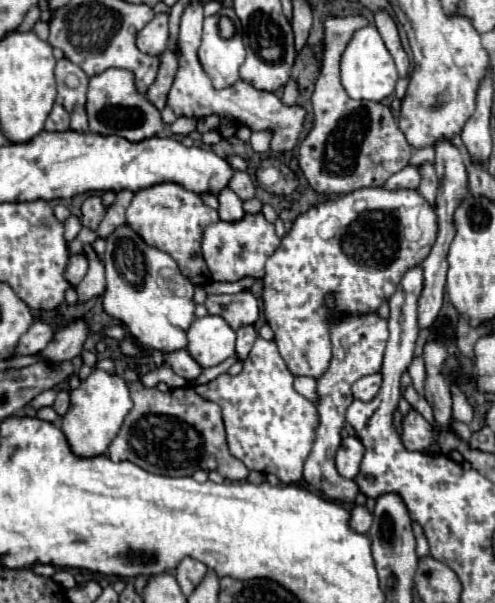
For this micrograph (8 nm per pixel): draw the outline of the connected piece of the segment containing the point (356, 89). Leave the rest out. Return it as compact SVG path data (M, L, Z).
M373 24L365 26L363 30L357 30L351 36L351 42L347 44L343 58L341 58L341 84L347 90L347 94L355 100L375 100L381 102L389 98L395 92L395 82L399 80L395 62L385 48L377 28Z

